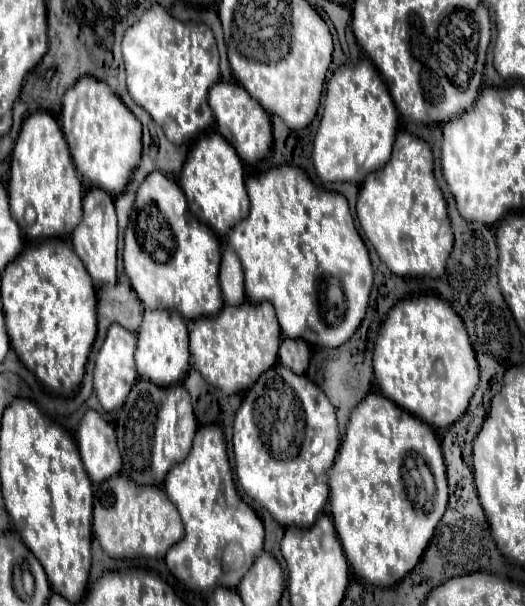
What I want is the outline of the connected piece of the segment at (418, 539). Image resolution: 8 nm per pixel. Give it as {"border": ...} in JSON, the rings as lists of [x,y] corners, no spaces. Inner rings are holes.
{"border":[[[376,392],[352,410],[338,456],[328,470],[328,484],[332,520],[348,564],[374,586],[392,586],[418,564],[448,504],[446,464],[432,428]],[[408,452],[418,452],[436,478],[436,502],[426,514],[412,508],[402,484],[402,462]]]}

